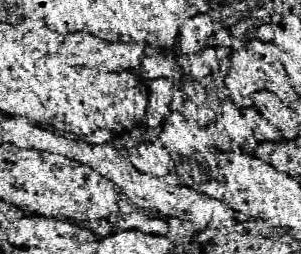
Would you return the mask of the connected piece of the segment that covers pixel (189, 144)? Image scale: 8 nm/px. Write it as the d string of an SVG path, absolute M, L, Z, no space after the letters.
M171 112L163 122L159 144L163 144L173 154L187 156L189 152L203 150L207 146L207 134L205 128L185 122L179 112Z

